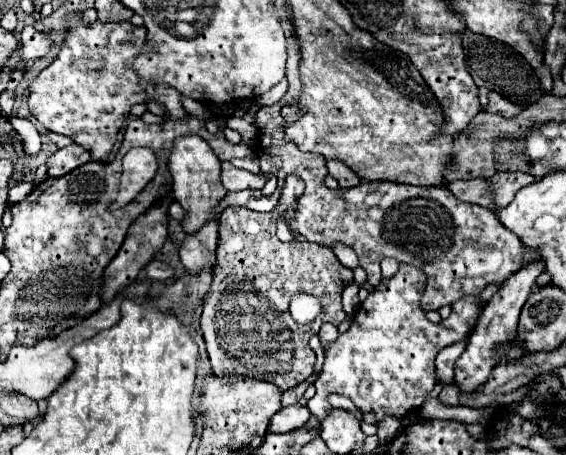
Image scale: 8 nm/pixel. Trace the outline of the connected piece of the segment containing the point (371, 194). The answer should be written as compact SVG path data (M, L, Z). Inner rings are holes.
M293 45L289 47L289 59L287 59L287 81L289 89L285 97L271 105L271 107L261 107L257 111L257 125L259 129L259 149L255 149L257 157L261 159L261 171L263 173L273 173L277 177L277 183L287 175L297 175L305 181L305 193L301 195L301 207L297 207L295 221L291 221L291 227L301 233L307 241L315 241L321 245L331 243L345 243L355 249L359 257L359 265L367 271L367 281L371 285L379 283L379 263L385 257L395 257L401 263L409 263L413 267L419 267L427 275L427 289L421 301L421 307L425 311L431 309L441 309L443 305L453 305L455 301L469 297L469 295L479 295L487 285L491 283L503 283L507 275L515 273L521 263L523 263L523 243L519 241L517 235L513 235L509 229L505 229L497 215L491 209L473 205L473 203L463 203L453 197L453 193L445 187L415 187L415 185L403 185L403 183L385 183L385 181L361 181L357 187L333 191L325 187L325 177L327 177L327 167L325 167L325 157L319 153L305 153L301 151L295 143L283 139L283 117L281 117L281 107L293 103L299 97L301 91L301 81L299 81L299 47Z

